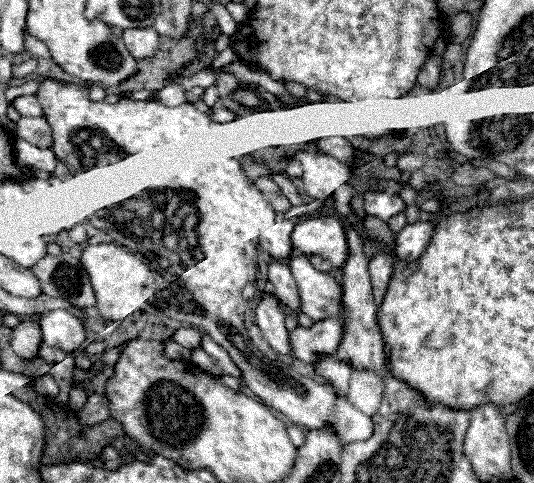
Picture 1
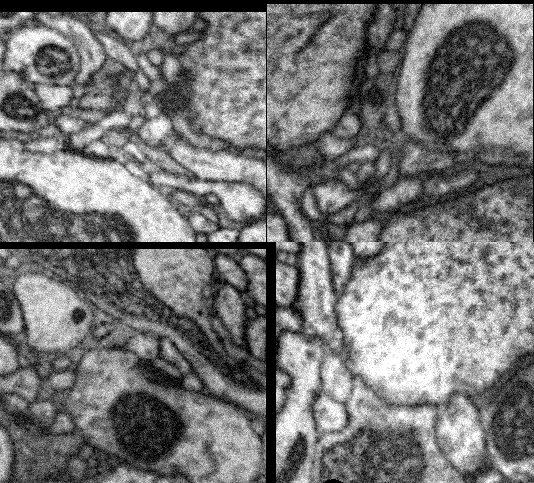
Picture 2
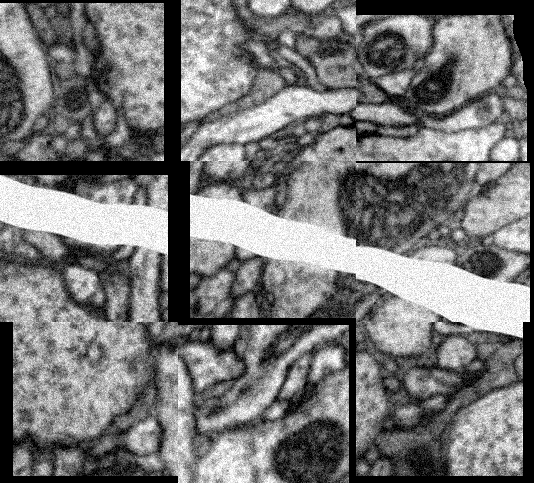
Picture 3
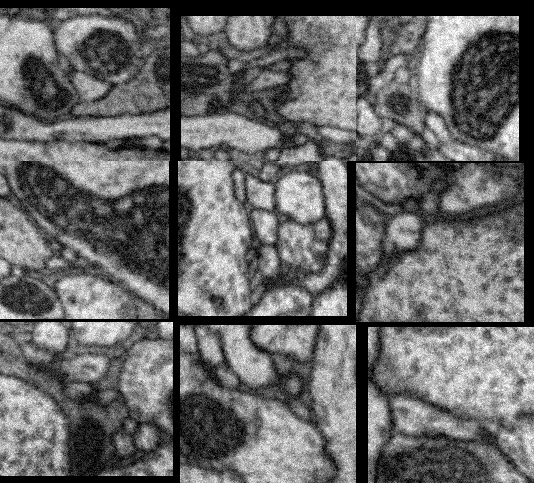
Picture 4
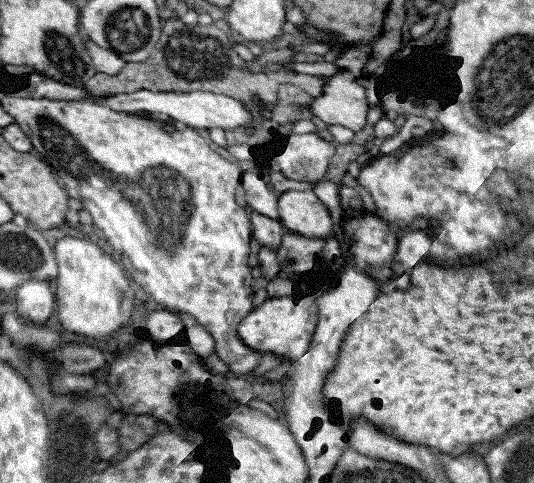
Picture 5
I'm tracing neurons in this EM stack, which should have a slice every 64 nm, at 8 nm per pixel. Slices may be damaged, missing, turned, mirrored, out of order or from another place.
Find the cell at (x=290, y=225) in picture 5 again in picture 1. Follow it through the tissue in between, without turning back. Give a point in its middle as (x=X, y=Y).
(x=324, y=236)

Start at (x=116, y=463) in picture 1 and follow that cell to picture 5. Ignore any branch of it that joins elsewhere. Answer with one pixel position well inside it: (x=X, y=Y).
(x=106, y=442)

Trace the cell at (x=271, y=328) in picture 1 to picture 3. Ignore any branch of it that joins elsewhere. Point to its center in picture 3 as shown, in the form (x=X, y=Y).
(x=246, y=313)

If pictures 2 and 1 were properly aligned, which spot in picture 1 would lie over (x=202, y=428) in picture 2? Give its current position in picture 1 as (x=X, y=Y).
(x=235, y=424)

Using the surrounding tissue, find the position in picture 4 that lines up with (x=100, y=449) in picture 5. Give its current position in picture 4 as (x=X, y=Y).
(x=117, y=446)

